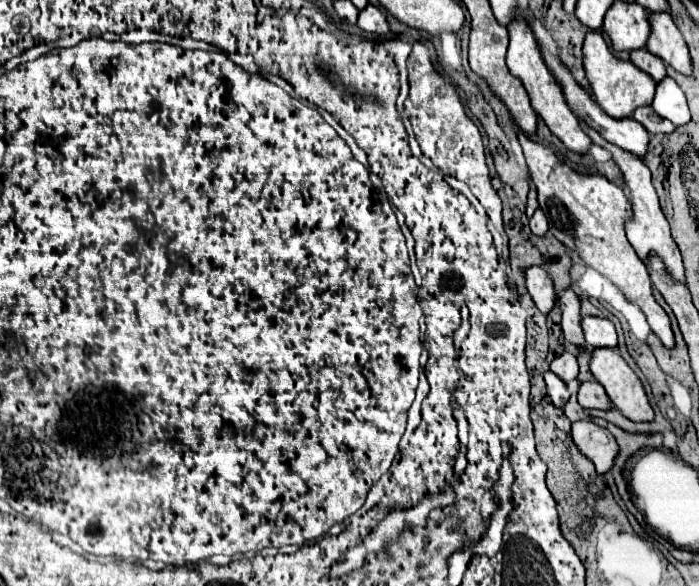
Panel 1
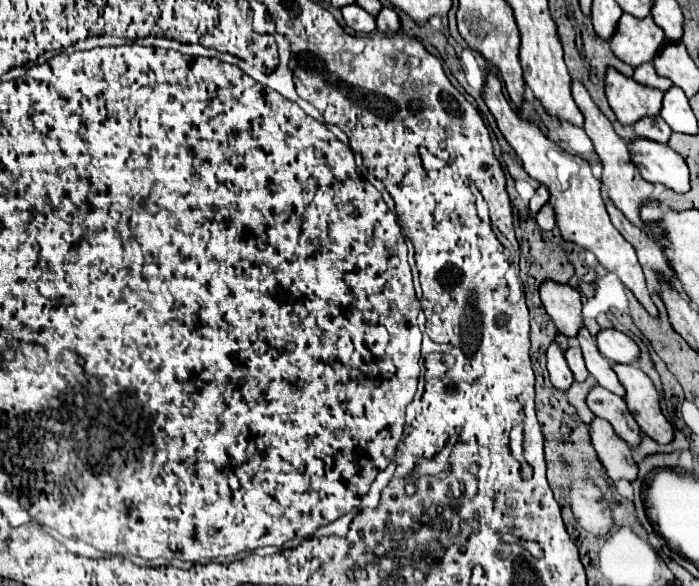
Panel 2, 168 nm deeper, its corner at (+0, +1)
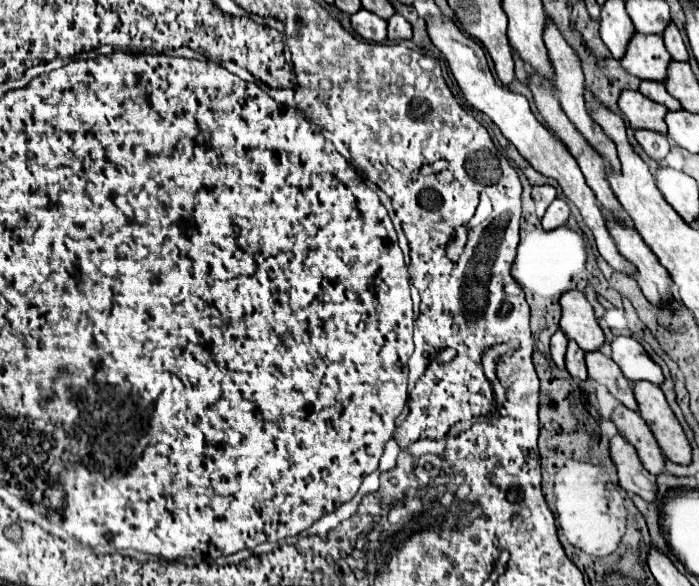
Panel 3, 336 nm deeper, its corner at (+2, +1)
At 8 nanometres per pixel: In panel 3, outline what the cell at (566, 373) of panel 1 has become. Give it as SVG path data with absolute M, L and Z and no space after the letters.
M569 342L567 346L567 354L565 354L565 366L567 372L577 378L577 380L587 380L587 368L585 368L585 358L583 358L583 350L577 346L577 342Z

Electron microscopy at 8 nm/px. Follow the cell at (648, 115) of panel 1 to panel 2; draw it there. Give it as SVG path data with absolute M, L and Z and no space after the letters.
M649 116L633 124L635 134L645 140L653 140L659 144L667 144L671 136L671 128L667 128L667 122L661 116Z

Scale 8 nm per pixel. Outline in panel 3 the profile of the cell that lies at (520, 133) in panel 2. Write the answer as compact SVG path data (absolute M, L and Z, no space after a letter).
M425 16L427 20L427 32L429 32L429 38L431 42L441 50L441 54L447 58L449 62L449 68L463 92L463 96L467 98L467 102L481 110L483 114L487 114L495 124L497 128L501 130L501 134L519 150L519 154L543 176L547 178L555 178L557 184L561 186L563 194L579 208L581 212L581 218L583 222L589 226L589 230L593 232L595 236L595 242L597 242L597 250L599 254L605 258L605 262L615 268L617 272L623 272L627 276L635 276L637 270L633 268L633 264L629 264L627 260L623 260L621 252L617 252L617 246L613 242L613 238L609 236L609 230L607 230L607 224L605 224L605 218L601 214L601 208L597 204L597 198L593 196L593 190L587 186L581 170L577 168L577 160L573 160L573 156L569 156L569 150L565 148L565 144L561 144L561 140L557 140L531 112L529 108L529 102L525 96L521 94L515 94L511 92L509 88L501 86L491 70L489 70L489 64L487 64L487 56L485 56L485 50L473 40L469 38L467 34L463 34L451 20L445 20L445 22L439 22L435 20L433 16Z

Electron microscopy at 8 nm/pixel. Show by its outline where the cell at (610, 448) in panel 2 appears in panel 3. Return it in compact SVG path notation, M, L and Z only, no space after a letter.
M615 434L609 440L609 452L613 464L617 466L619 486L625 488L627 492L639 494L647 502L655 500L655 492L657 492L655 476L649 470L645 470L635 448L623 436Z

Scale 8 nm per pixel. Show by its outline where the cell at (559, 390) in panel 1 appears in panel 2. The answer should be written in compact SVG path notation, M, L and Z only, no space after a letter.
M553 342L547 350L547 370L549 370L549 376L551 376L551 382L557 390L567 390L573 382L573 376L571 376L571 370L567 366L567 360L565 360L565 352L559 348L557 342Z

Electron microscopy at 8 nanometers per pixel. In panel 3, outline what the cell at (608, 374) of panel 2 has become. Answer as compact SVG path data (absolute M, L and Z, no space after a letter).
M601 350L585 352L585 362L587 362L589 378L593 378L597 384L605 386L621 404L625 404L631 410L637 410L637 402L633 398L629 380L625 380L623 372L609 356L605 356Z

